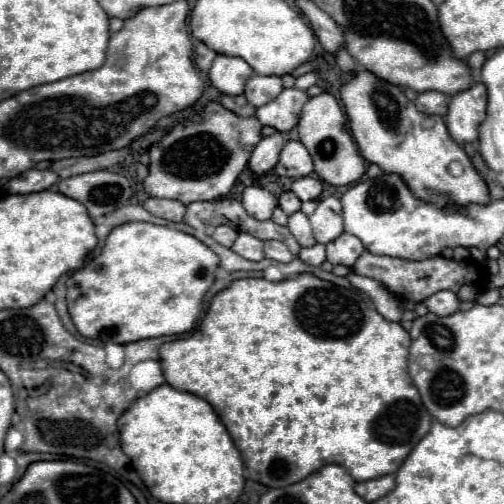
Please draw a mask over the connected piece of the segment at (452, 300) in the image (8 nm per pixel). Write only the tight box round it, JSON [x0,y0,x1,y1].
[424,290,460,316]

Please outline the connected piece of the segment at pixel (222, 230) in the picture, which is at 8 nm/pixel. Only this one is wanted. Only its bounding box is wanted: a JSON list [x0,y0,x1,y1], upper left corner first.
[212,226,238,248]

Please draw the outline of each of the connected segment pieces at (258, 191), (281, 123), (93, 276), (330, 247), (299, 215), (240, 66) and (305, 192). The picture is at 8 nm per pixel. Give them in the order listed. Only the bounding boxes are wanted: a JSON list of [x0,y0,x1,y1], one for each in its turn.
[[242,186,276,220],[256,88,310,132],[68,222,218,344],[326,232,364,268],[288,212,316,246],[208,54,254,96],[292,176,322,200]]

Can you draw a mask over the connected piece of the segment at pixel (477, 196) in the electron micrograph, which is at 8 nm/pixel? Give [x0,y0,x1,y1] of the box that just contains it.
[340,70,490,206]

